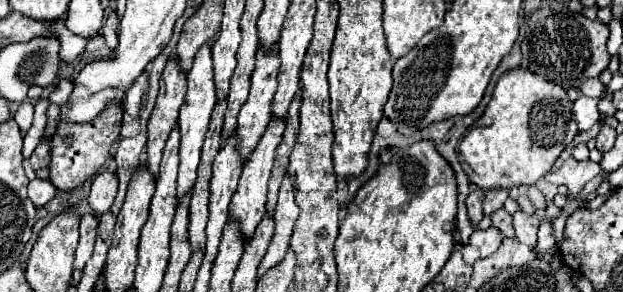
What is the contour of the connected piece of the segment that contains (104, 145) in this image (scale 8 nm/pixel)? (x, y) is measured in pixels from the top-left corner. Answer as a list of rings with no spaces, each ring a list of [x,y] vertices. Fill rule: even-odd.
[[[108,103],[92,121],[86,123],[74,123],[74,121],[62,121],[58,125],[58,131],[52,141],[52,163],[50,163],[50,183],[64,193],[70,193],[78,189],[88,177],[98,173],[98,169],[104,165],[104,161],[110,155],[112,145],[120,139],[120,125],[122,125],[122,103]],[[64,135],[74,135],[74,141],[70,145],[64,143]]]

